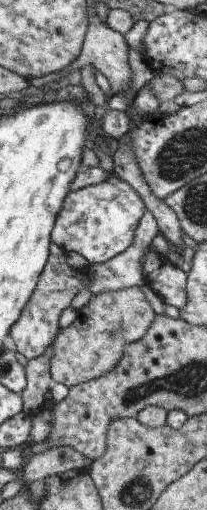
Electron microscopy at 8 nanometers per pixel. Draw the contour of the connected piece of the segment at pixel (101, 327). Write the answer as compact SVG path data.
M134 286L115 292L102 292L97 296L90 295L86 305L76 312L76 319L68 327L59 329L53 341L53 352L49 359L49 374L52 383L70 387L104 375L104 372L116 365L123 347L127 343L140 339L140 336L145 334L155 313L138 287Z

